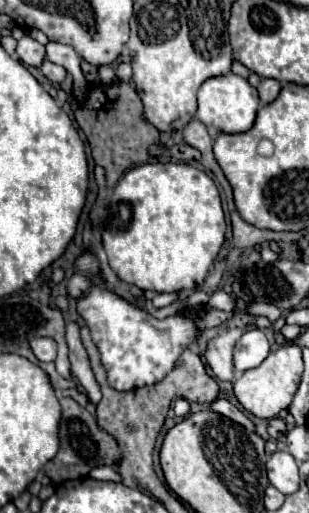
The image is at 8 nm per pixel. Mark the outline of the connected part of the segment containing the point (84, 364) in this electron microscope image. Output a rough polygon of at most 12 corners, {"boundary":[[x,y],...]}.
{"boundary":[[76,323],[66,325],[70,365],[92,403],[98,403],[94,373]]}

